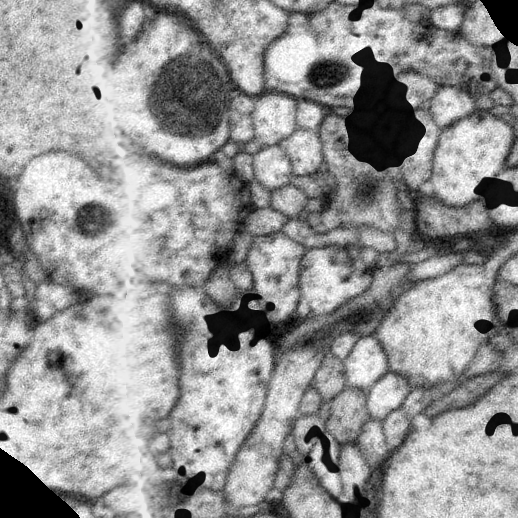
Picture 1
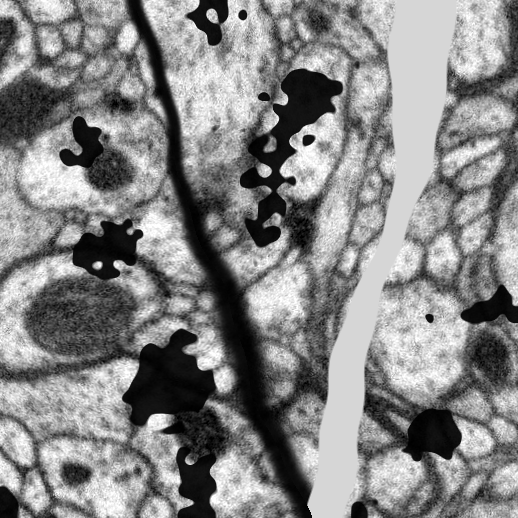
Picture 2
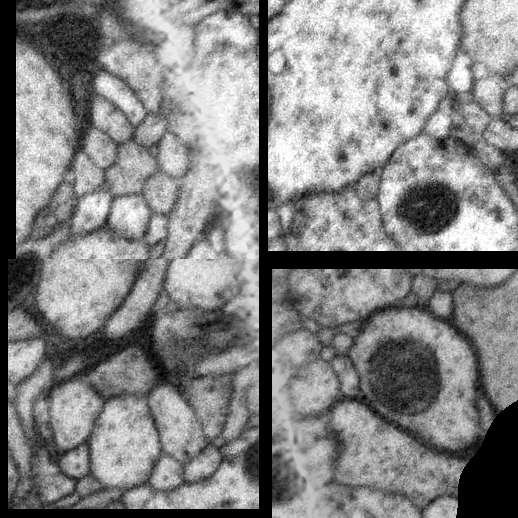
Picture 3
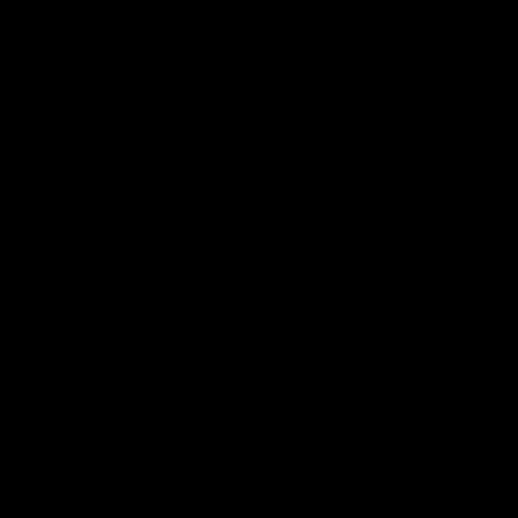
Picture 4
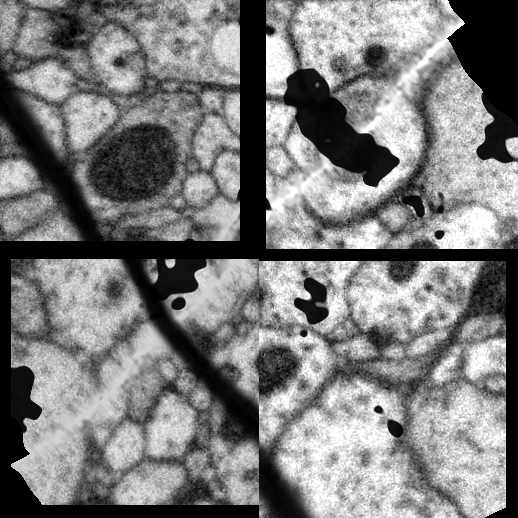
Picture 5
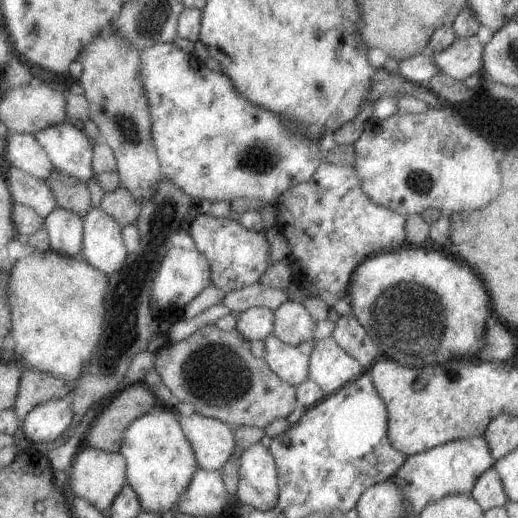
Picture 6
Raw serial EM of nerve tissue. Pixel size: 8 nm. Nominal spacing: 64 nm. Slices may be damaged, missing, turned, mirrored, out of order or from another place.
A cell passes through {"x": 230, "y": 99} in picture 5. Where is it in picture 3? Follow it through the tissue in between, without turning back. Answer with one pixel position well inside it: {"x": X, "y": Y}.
{"x": 318, "y": 388}

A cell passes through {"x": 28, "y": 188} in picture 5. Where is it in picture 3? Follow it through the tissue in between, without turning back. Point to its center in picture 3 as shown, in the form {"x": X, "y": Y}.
{"x": 18, "y": 362}

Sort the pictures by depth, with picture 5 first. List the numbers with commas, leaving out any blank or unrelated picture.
5, 6, 1, 2, 3

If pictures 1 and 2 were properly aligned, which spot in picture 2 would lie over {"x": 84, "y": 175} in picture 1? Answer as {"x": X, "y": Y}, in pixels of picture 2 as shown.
{"x": 62, "y": 198}

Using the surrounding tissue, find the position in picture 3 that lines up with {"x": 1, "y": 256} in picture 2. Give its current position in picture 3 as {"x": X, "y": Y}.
{"x": 490, "y": 337}

